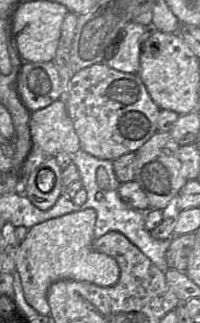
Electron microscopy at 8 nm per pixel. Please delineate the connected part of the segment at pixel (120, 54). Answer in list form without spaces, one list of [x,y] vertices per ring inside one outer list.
[[[130,21],[121,31],[120,38],[116,40],[113,57],[108,60],[104,60],[102,63],[121,72],[138,74],[140,69],[142,45],[144,44],[144,38],[146,39],[150,33],[150,28],[154,27],[146,27]]]

